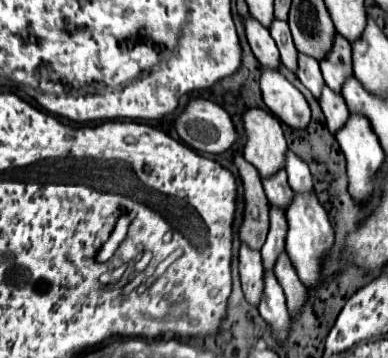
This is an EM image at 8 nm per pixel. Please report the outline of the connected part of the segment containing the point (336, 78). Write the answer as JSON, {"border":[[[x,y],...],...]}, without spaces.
{"border":[[[334,34],[332,48],[328,54],[320,60],[322,76],[332,90],[340,90],[340,82],[344,80],[344,74],[352,74],[352,54],[350,54],[350,42],[342,34]]]}

